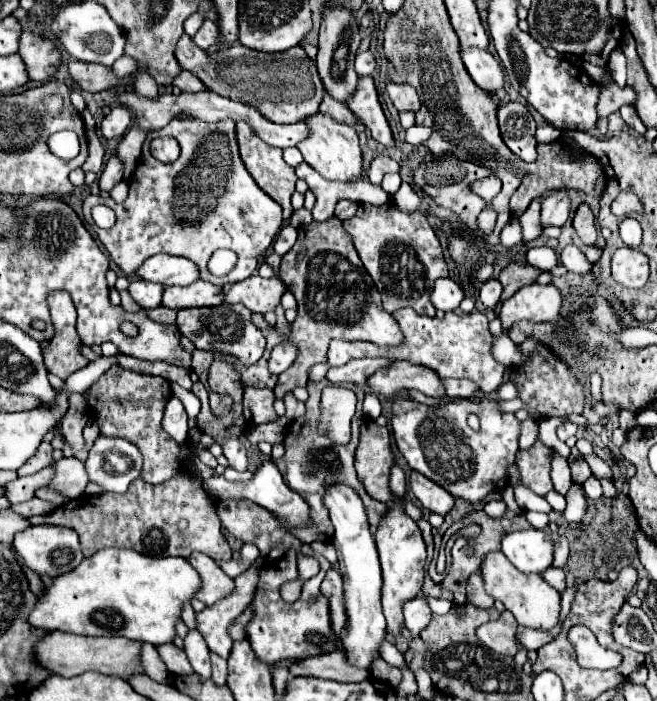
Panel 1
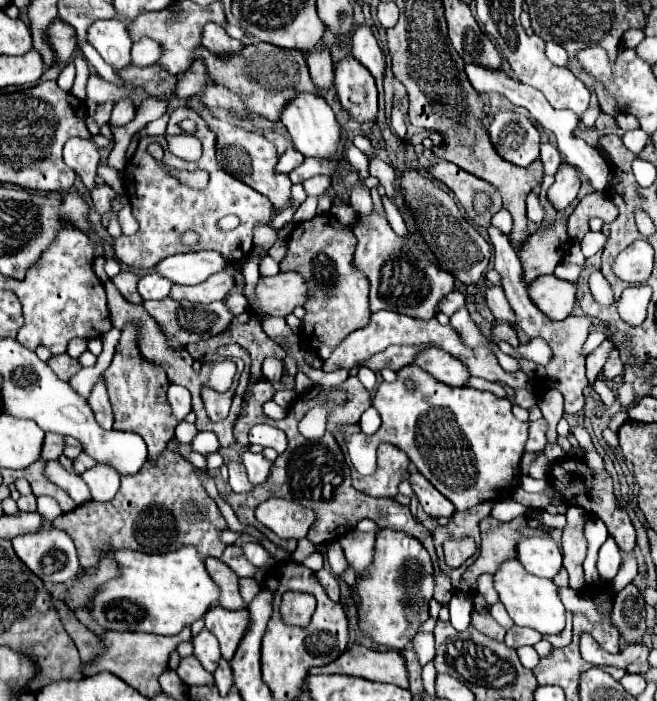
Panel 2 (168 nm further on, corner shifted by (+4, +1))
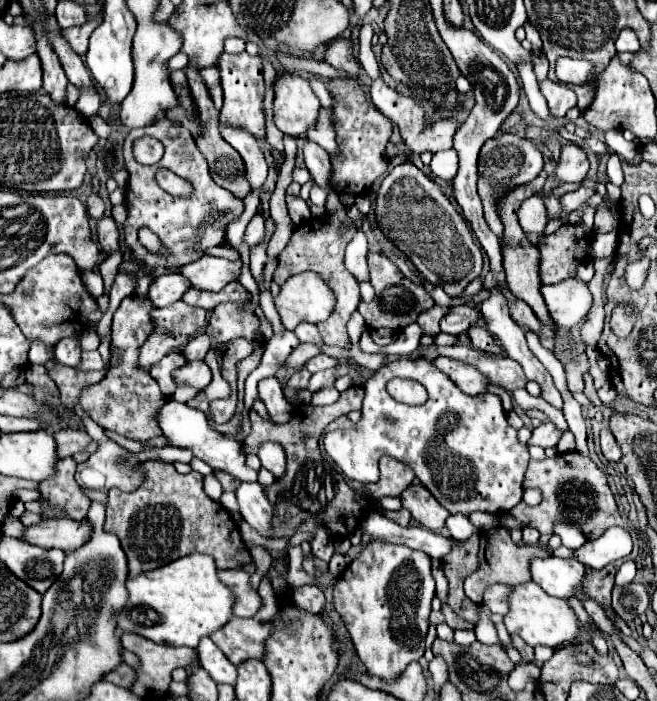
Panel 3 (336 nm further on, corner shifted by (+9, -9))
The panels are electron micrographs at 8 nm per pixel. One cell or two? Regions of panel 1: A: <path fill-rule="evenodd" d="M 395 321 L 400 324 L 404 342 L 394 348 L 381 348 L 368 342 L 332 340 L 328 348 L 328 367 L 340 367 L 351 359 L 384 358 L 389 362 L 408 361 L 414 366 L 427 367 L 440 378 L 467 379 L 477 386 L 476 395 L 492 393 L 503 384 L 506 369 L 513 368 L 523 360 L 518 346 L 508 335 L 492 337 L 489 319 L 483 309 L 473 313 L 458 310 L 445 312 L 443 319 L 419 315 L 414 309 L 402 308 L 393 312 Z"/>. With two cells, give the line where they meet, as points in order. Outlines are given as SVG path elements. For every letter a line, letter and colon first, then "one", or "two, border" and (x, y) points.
A: two, border (492, 337), (491, 353), (497, 361), (500, 361), (507, 368)

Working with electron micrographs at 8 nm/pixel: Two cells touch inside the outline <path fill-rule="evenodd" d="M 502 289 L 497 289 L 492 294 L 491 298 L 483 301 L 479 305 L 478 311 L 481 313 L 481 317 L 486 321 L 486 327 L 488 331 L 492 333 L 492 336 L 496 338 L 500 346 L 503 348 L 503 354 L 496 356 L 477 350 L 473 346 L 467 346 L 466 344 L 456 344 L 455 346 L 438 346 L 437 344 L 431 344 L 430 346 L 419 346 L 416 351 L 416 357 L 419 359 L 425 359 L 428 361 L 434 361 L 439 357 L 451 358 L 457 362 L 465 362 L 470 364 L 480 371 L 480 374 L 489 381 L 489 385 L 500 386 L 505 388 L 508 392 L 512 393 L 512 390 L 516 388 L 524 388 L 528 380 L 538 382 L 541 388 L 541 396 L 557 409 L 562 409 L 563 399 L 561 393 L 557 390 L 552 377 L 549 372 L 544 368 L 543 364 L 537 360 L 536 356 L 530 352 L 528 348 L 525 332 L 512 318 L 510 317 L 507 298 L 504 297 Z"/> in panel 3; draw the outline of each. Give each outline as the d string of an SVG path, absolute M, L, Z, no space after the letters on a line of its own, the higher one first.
M497 289L492 294L491 298L488 298L486 301L483 301L479 305L478 311L481 313L481 317L486 321L486 327L488 331L492 333L492 336L496 338L496 341L499 342L500 346L503 348L503 354L511 360L515 360L522 366L522 370L527 379L530 381L538 382L538 385L541 388L541 396L552 405L552 407L557 409L562 409L563 399L561 393L557 390L552 377L549 372L544 368L543 364L537 360L536 356L530 352L528 348L525 332L512 318L510 317L508 307L507 307L507 298L504 297L502 289Z
M456 344L455 346L419 346L416 351L416 357L428 361L434 361L439 357L451 358L457 362L465 362L480 371L480 374L489 381L489 385L500 386L508 392L516 388L524 388L529 379L526 378L522 366L515 360L505 357L488 354L477 350L473 346L466 344Z

